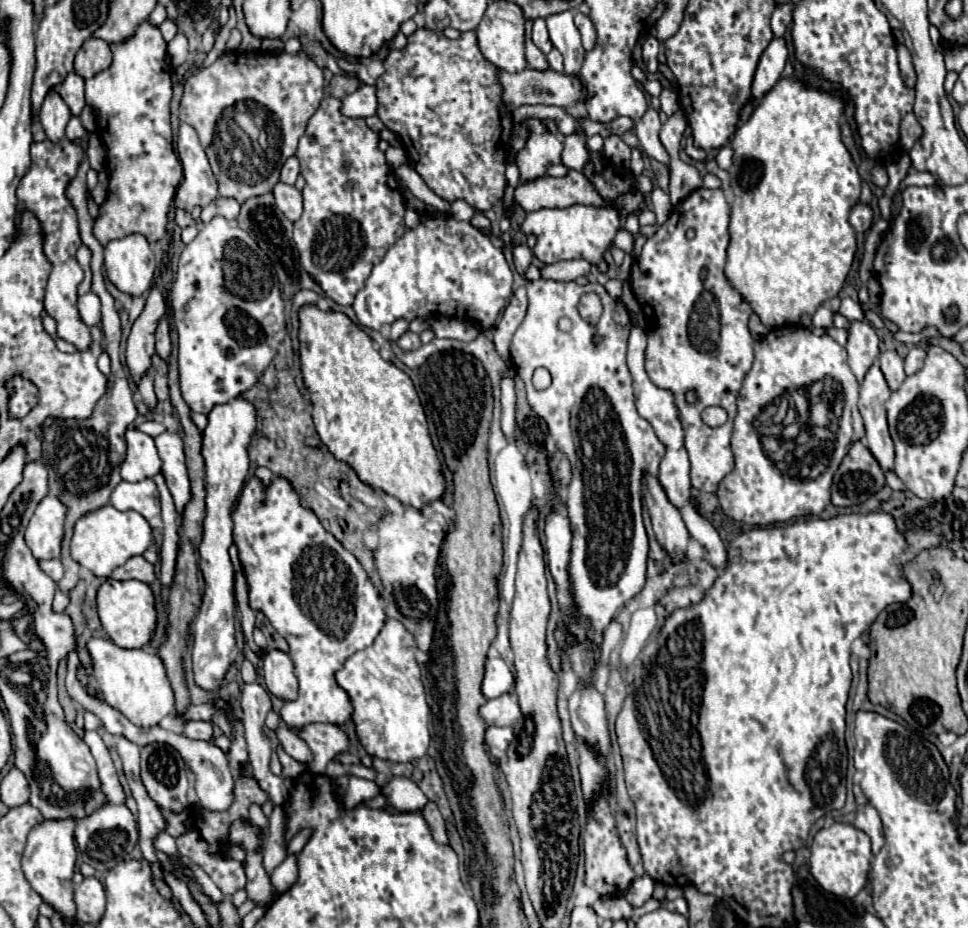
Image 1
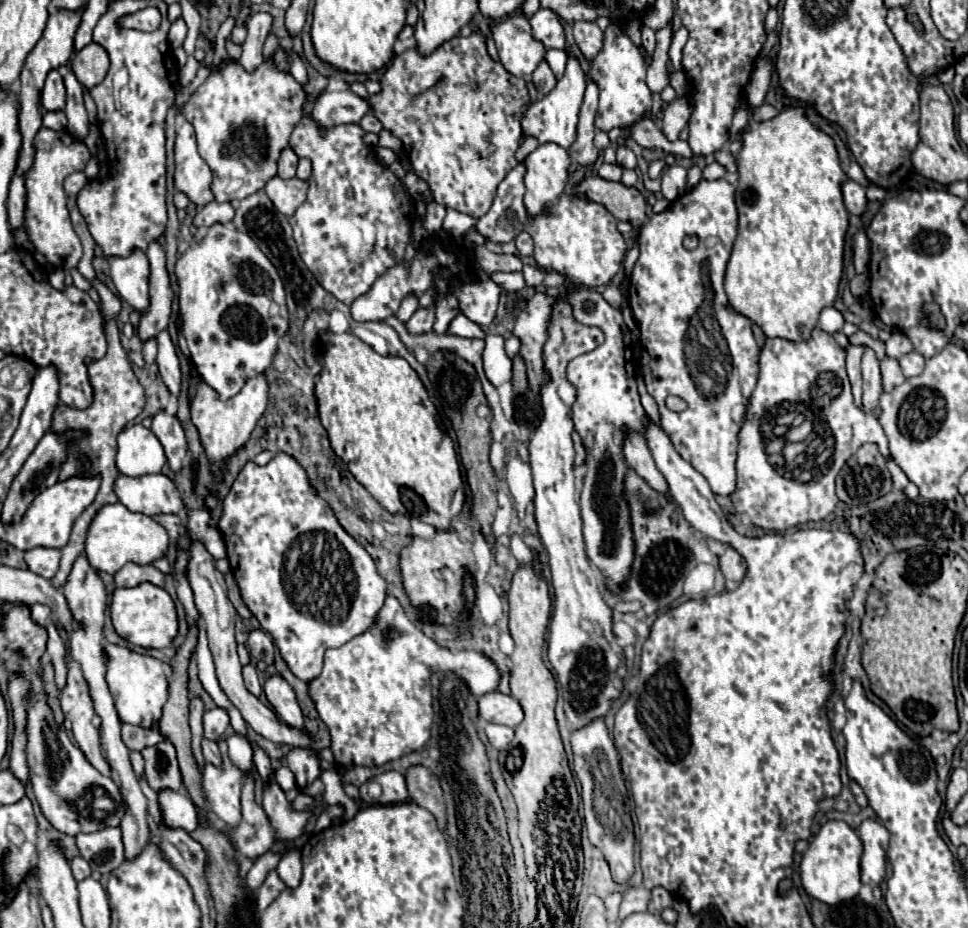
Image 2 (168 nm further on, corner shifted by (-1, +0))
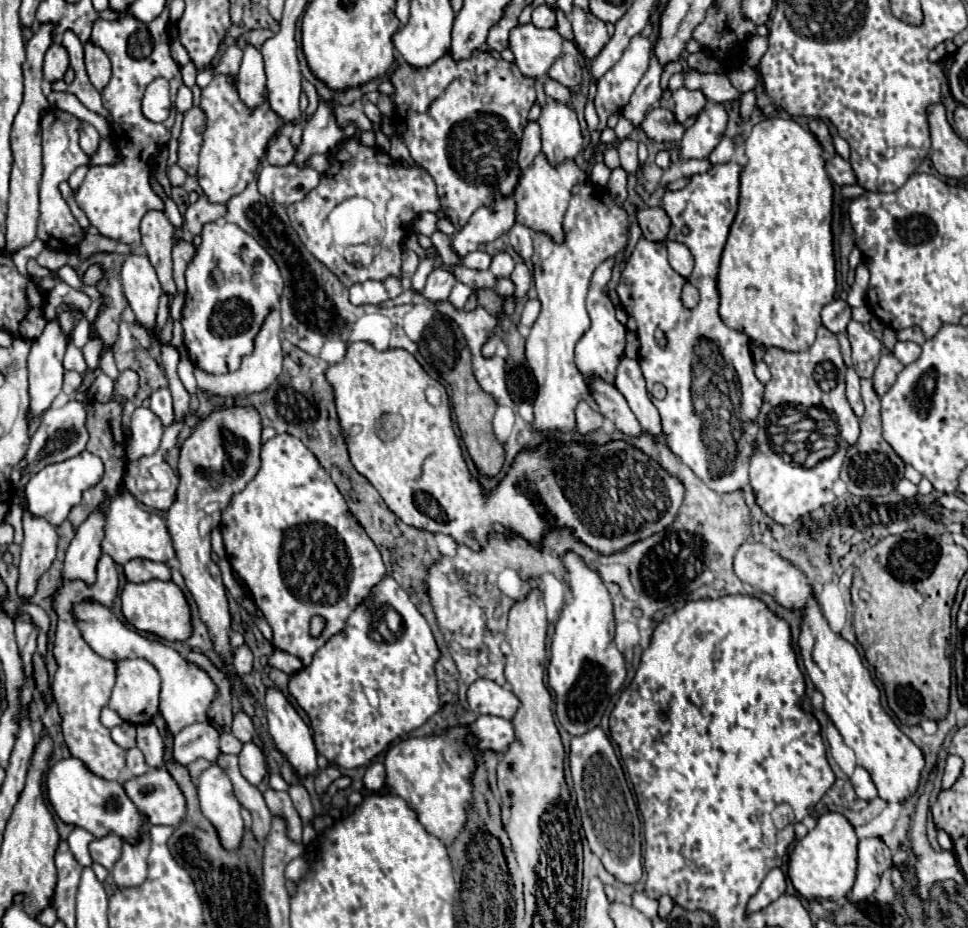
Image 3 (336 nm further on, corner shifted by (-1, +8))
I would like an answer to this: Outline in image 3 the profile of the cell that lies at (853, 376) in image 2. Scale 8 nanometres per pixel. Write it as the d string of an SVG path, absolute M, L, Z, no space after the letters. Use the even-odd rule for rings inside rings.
M849 367L846 370L846 397L855 411L857 417L863 415L863 399L861 399L861 393L859 393L859 375L855 373L853 367Z

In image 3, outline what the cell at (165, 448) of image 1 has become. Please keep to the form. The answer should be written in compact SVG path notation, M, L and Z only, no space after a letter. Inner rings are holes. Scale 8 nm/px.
M161 387L151 393L151 411L163 421L163 425L171 425L175 415L173 415L173 401L171 401L171 391L167 387Z

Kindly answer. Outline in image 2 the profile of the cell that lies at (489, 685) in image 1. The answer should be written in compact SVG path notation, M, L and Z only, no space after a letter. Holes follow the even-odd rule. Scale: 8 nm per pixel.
M387 597L381 613L367 633L351 639L339 649L329 649L325 653L325 665L321 675L309 683L311 697L319 711L319 717L331 731L331 749L337 763L343 765L385 765L393 759L401 759L413 751L423 749L429 741L433 723L433 704L430 673L457 673L459 678L467 681L475 697L483 697L491 691L497 691L501 681L501 671L481 651L459 651L451 653L449 649L439 647L433 639L425 637L403 613L395 597Z

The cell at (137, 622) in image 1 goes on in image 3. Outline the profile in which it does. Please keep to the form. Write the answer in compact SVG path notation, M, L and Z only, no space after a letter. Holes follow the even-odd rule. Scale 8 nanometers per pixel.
M145 581L145 583L127 583L121 591L123 615L137 629L155 633L167 641L187 641L193 633L191 609L183 591L173 581Z

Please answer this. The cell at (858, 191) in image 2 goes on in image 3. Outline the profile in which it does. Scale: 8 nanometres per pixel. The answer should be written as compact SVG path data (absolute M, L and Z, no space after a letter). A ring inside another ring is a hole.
M833 155L829 161L827 161L827 173L829 177L837 183L837 185L855 185L855 173L849 165L847 159L843 159L841 155Z

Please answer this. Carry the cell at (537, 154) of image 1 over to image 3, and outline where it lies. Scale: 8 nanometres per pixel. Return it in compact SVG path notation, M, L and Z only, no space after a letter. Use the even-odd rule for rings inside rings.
M539 153L535 161L523 171L519 185L515 189L515 205L517 205L515 221L537 233L551 237L557 243L563 243L565 241L563 215L571 199L571 189L583 181L587 181L587 173L581 171L575 165L575 161L567 161L567 163L561 163L559 167L551 167L547 159L543 159L543 153Z

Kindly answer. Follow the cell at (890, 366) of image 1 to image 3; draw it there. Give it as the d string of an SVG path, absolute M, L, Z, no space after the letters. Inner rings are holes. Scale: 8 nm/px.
M891 353L881 355L881 361L873 373L873 389L879 397L889 391L889 387L895 383L901 369L903 369L903 365Z

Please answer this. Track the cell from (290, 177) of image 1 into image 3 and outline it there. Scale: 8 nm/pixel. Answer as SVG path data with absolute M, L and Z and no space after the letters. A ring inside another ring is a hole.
M279 135L267 149L269 165L287 165L287 163L291 163L293 155L295 155L295 147L289 141L289 137L285 137L285 135Z

